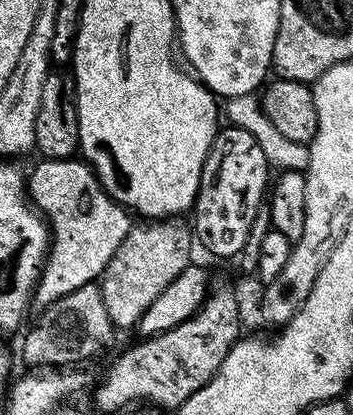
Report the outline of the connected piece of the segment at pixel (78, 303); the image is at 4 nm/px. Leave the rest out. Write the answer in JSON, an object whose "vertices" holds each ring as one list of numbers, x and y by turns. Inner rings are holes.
{"vertices":[[98,283,82,285,76,291,54,301,40,312,33,328,23,340,23,360,35,370,73,368,101,353,110,342,115,327,101,297]]}

